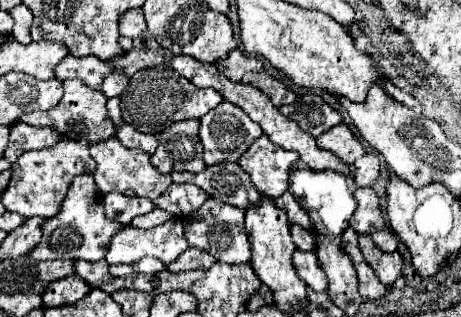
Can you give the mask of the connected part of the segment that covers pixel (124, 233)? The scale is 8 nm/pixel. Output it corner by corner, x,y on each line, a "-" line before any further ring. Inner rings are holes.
170,219
168,223
152,229
138,229
128,225
112,237
106,261
108,265
132,265
150,255
160,259
164,265
170,265
186,249
188,241
184,237
180,219

